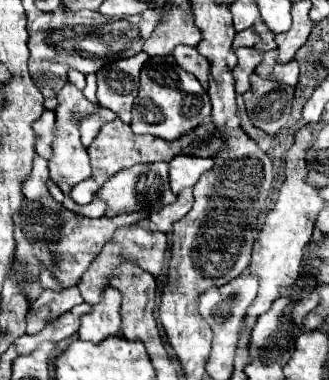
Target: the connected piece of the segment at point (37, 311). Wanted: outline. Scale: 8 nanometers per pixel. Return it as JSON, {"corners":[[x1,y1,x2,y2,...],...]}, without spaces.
{"corners":[[78,287,62,289,62,291,42,291,42,295,32,303,30,311,26,313,26,333,38,333,48,321,60,317,62,313,70,311,74,305,82,303,82,295]]}

